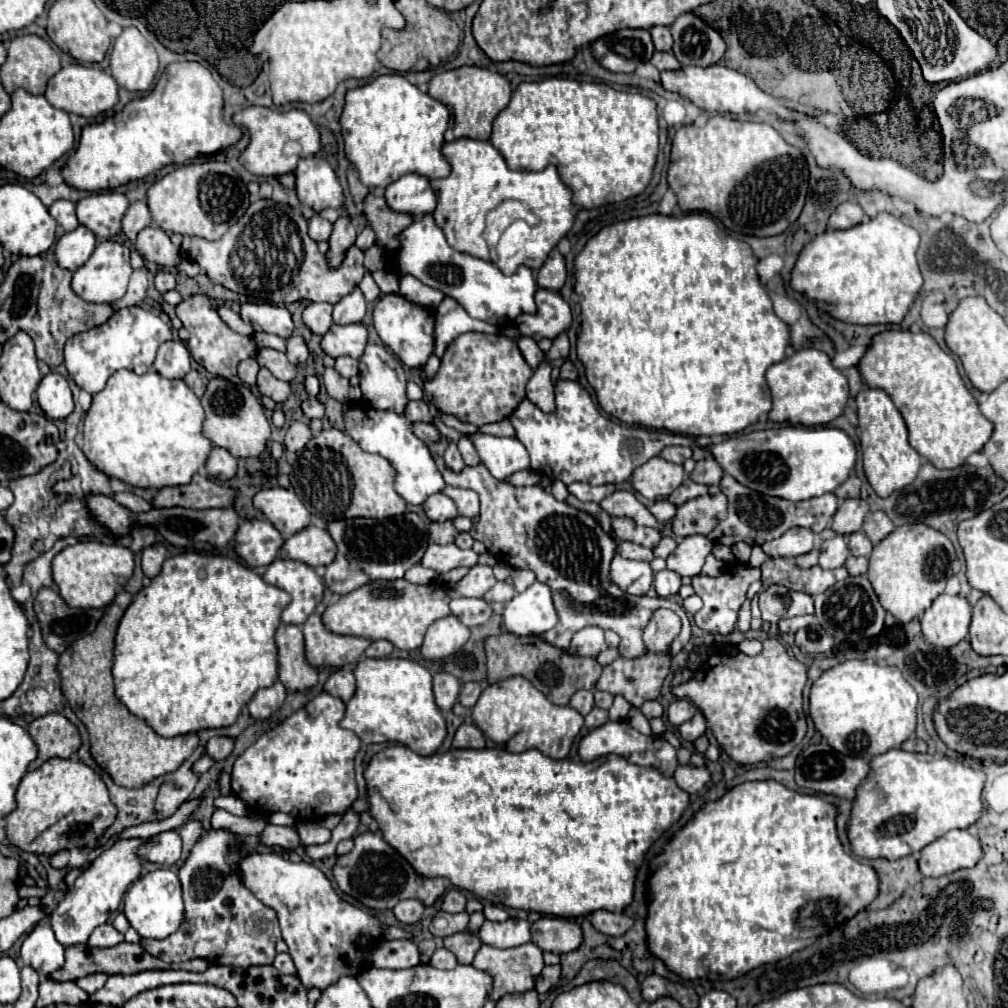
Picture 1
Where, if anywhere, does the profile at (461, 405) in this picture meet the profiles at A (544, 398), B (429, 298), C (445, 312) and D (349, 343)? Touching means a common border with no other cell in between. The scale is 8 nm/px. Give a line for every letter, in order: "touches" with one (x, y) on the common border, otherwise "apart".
A: touches (526, 384)
B: apart
C: touches (466, 332)
D: apart

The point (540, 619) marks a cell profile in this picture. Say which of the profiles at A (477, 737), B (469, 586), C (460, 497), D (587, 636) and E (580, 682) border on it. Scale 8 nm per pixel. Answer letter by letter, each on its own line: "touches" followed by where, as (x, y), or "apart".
A: apart
B: apart
C: apart
D: apart
E: touches (520, 635)

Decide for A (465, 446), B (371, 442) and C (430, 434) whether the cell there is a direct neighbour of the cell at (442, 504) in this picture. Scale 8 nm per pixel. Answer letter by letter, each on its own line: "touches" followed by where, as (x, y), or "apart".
A: apart
B: touches (431, 495)
C: apart

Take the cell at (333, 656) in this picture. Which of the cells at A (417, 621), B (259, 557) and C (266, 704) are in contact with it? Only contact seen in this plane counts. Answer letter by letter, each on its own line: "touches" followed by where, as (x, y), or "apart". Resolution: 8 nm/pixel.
A: touches (341, 633)
B: apart
C: apart

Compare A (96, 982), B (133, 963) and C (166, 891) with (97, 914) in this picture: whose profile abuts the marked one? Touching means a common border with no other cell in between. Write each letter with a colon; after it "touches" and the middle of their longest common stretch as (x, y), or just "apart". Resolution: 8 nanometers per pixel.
A: apart
B: touches (75, 944)
C: touches (128, 889)

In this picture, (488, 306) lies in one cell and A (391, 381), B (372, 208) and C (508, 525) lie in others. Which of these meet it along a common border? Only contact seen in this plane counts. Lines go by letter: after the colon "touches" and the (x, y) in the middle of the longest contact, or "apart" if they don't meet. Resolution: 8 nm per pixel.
A: apart
B: touches (399, 237)
C: apart

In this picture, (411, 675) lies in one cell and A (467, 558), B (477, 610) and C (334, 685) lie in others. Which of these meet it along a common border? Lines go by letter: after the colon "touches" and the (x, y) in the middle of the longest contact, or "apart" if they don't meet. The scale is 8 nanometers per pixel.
A: apart
B: apart
C: touches (356, 685)

